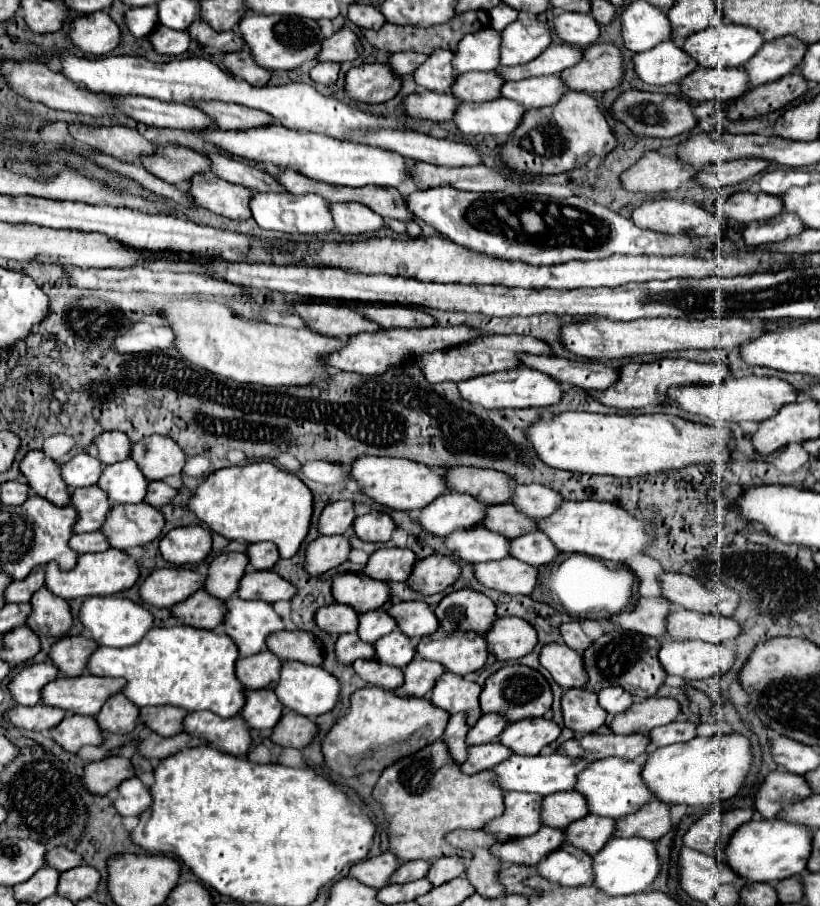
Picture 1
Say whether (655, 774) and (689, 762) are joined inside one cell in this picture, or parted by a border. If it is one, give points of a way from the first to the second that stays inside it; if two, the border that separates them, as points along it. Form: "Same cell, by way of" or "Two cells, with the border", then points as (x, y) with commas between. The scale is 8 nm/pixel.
Same cell, by way of (673, 765)

